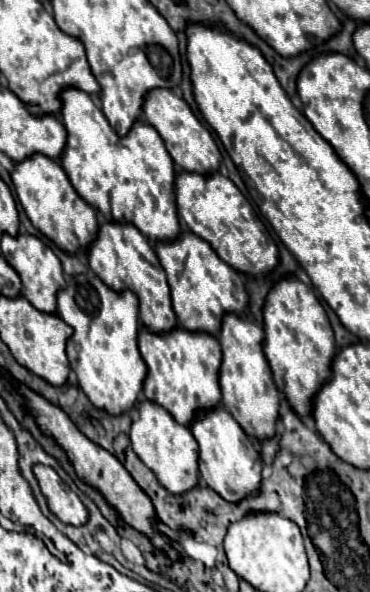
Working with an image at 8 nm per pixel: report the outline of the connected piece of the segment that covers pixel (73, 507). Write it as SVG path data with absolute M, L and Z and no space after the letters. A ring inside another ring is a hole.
M36 464L32 466L32 472L52 514L56 514L64 524L72 526L86 522L86 508L82 506L80 498L60 480L60 476L50 466Z

